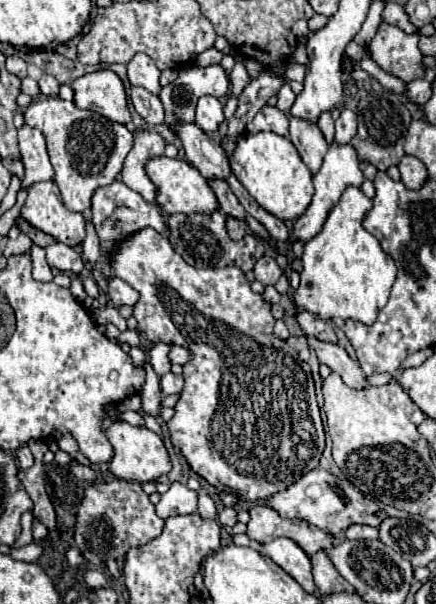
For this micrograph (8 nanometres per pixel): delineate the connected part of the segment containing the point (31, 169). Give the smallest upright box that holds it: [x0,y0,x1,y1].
[19,125,55,187]

